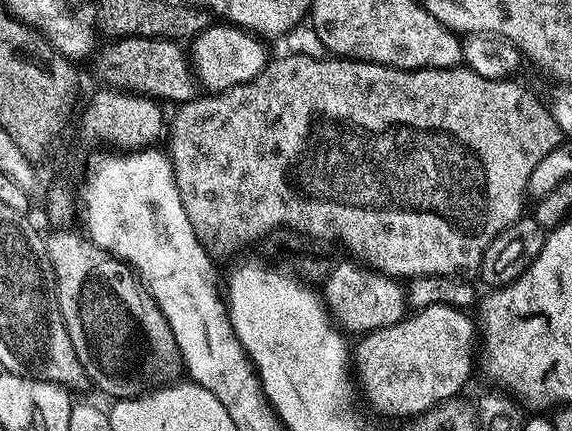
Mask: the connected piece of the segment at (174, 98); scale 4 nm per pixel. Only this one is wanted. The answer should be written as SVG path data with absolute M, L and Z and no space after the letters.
M125 36L108 42L95 53L96 76L101 85L112 90L131 92L137 96L151 96L157 102L181 105L196 99L198 81L189 57L174 40L151 40L145 36Z

